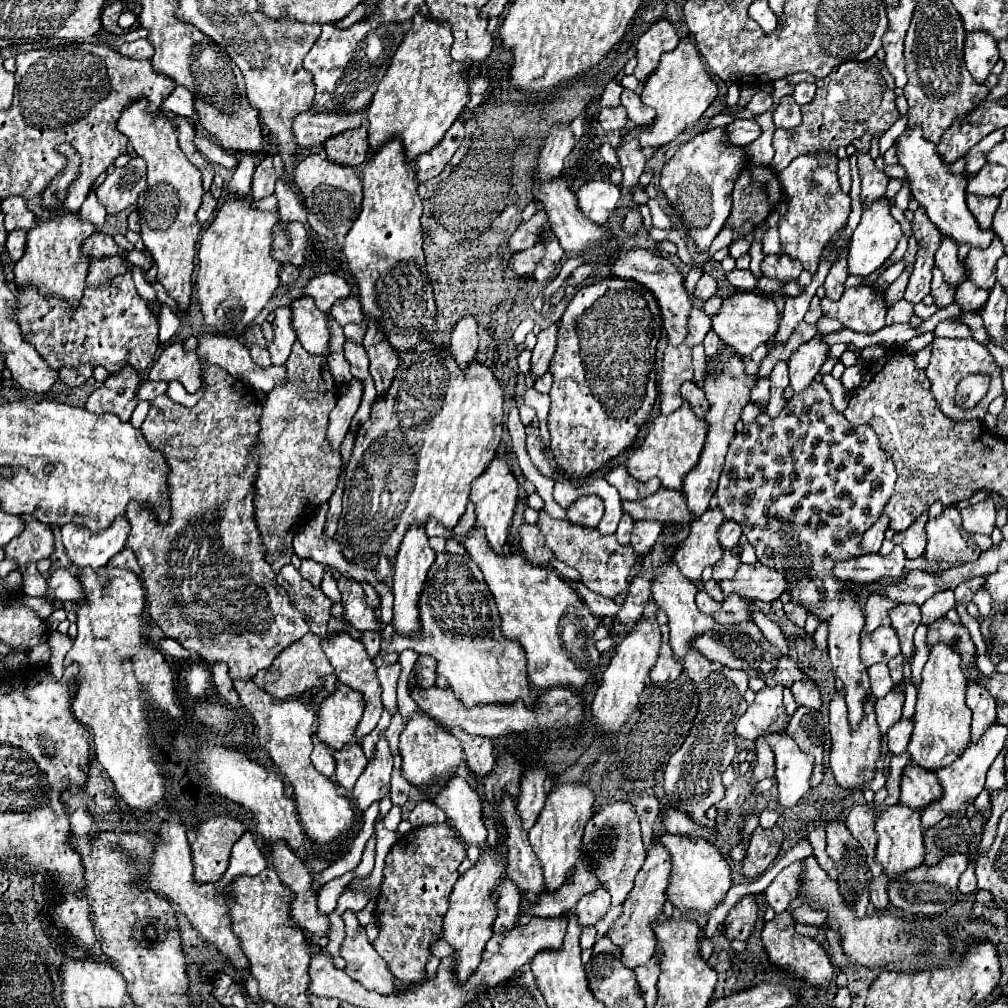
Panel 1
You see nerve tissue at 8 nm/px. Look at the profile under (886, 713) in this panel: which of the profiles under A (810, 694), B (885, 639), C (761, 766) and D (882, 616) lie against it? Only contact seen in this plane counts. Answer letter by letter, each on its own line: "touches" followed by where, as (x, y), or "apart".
A: apart
B: apart
C: apart
D: apart

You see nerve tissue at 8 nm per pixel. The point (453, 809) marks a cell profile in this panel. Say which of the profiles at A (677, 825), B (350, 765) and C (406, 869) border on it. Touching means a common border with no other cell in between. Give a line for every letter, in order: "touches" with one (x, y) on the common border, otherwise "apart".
A: apart
B: apart
C: touches (456, 832)

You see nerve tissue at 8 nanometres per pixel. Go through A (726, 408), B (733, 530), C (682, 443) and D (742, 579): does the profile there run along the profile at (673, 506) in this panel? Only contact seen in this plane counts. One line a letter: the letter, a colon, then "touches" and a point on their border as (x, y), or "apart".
A: touches (686, 502)
B: apart
C: touches (671, 488)
D: apart

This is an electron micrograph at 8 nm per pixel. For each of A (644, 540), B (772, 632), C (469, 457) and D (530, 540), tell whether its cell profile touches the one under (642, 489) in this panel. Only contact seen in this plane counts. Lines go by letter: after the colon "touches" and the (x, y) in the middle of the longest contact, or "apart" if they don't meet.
A: apart
B: apart
C: apart
D: apart

